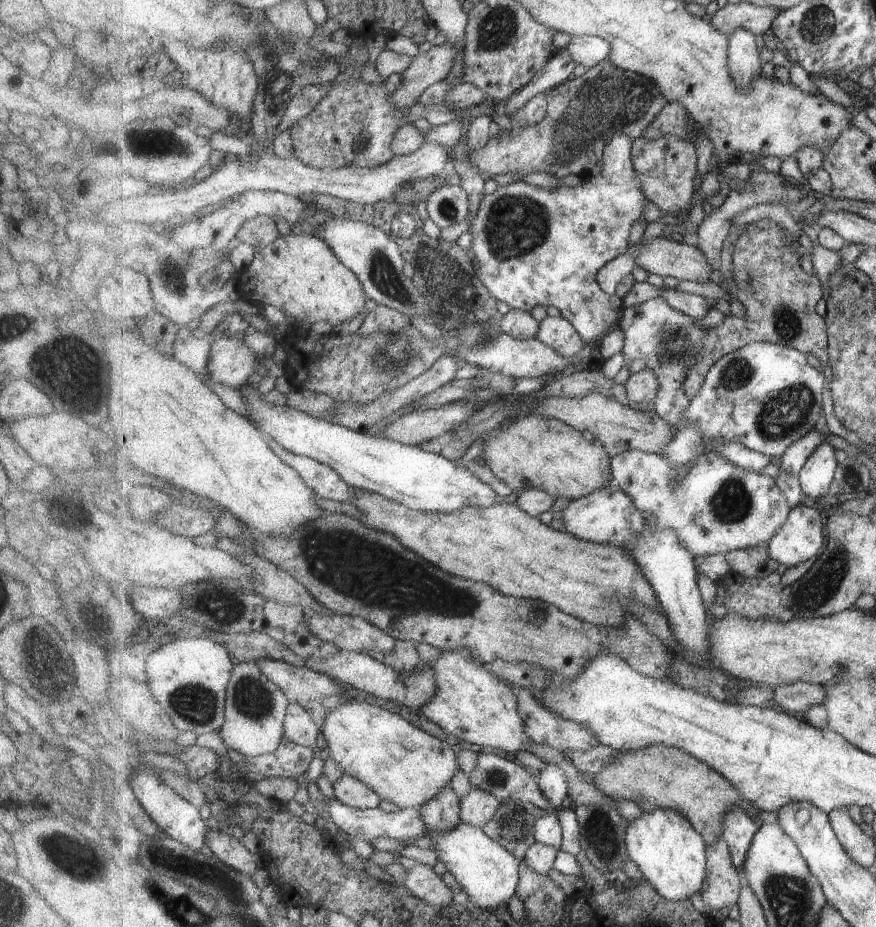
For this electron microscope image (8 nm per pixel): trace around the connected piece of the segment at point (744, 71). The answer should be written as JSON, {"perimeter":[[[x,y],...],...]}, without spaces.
{"perimeter":[[[739,28],[731,38],[728,48],[729,68],[735,84],[741,92],[751,92],[753,84],[764,76],[763,60],[759,46],[755,42],[755,34],[751,30]]]}

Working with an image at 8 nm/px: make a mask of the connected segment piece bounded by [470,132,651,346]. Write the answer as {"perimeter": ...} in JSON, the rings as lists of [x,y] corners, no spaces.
{"perimeter":[[[617,132],[609,142],[607,142],[607,146],[605,147],[604,152],[604,160],[601,166],[601,169],[599,169],[599,174],[597,176],[589,175],[589,178],[587,179],[587,182],[581,182],[581,184],[578,184],[577,186],[573,187],[562,187],[559,188],[559,190],[549,190],[549,188],[541,188],[541,186],[533,186],[533,184],[528,184],[524,181],[518,181],[516,183],[511,183],[510,185],[505,185],[502,187],[498,187],[493,193],[486,195],[486,197],[483,199],[483,202],[481,204],[481,208],[479,208],[479,214],[475,216],[475,220],[473,220],[472,225],[470,226],[471,234],[473,234],[473,248],[471,248],[470,254],[472,255],[473,264],[475,265],[475,270],[481,270],[481,272],[477,272],[477,278],[487,286],[487,290],[491,292],[491,296],[495,298],[497,301],[505,302],[509,306],[510,309],[519,309],[522,311],[530,311],[532,308],[535,307],[545,307],[549,308],[549,306],[554,306],[560,311],[561,316],[565,317],[573,326],[577,329],[577,332],[584,338],[585,342],[587,344],[591,344],[592,346],[598,345],[599,342],[602,340],[602,338],[607,334],[607,332],[611,332],[613,328],[618,326],[619,320],[621,319],[622,314],[622,307],[621,308],[615,308],[613,304],[611,304],[611,296],[607,294],[607,292],[603,292],[603,288],[599,286],[599,282],[597,282],[597,272],[605,266],[608,262],[611,262],[612,260],[615,260],[618,256],[624,255],[625,253],[630,251],[629,247],[629,236],[631,236],[631,226],[633,226],[633,223],[639,218],[643,218],[644,222],[644,216],[643,212],[645,210],[645,205],[647,201],[650,201],[645,194],[643,194],[643,182],[639,180],[639,176],[637,176],[637,172],[635,172],[635,166],[633,164],[633,158],[632,158],[632,148],[633,148],[633,140],[634,138],[631,138],[631,136],[627,136],[627,134],[623,134],[623,132]]]}

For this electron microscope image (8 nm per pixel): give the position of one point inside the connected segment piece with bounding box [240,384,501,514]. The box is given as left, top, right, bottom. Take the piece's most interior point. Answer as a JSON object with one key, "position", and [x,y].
{"position":[424,481]}

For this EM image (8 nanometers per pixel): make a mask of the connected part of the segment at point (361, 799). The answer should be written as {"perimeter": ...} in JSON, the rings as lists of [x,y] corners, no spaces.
{"perimeter":[[[345,775],[339,782],[334,782],[334,794],[339,802],[351,808],[369,810],[379,808],[381,796],[363,781]]]}

